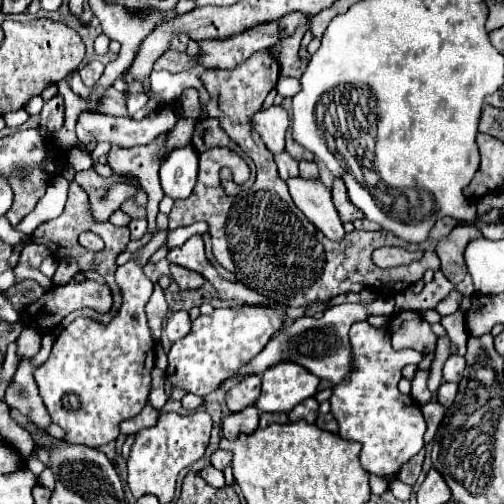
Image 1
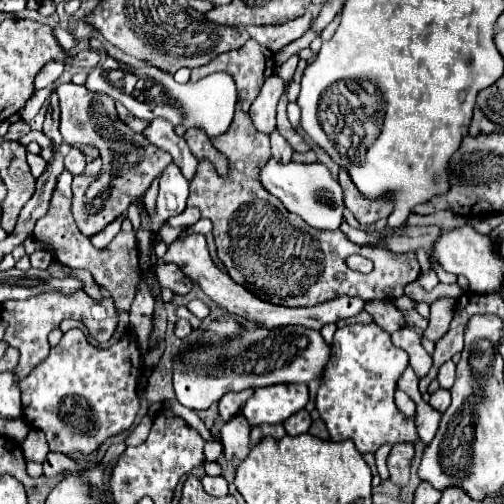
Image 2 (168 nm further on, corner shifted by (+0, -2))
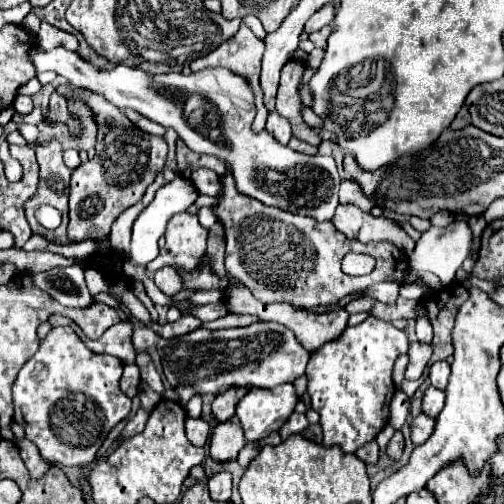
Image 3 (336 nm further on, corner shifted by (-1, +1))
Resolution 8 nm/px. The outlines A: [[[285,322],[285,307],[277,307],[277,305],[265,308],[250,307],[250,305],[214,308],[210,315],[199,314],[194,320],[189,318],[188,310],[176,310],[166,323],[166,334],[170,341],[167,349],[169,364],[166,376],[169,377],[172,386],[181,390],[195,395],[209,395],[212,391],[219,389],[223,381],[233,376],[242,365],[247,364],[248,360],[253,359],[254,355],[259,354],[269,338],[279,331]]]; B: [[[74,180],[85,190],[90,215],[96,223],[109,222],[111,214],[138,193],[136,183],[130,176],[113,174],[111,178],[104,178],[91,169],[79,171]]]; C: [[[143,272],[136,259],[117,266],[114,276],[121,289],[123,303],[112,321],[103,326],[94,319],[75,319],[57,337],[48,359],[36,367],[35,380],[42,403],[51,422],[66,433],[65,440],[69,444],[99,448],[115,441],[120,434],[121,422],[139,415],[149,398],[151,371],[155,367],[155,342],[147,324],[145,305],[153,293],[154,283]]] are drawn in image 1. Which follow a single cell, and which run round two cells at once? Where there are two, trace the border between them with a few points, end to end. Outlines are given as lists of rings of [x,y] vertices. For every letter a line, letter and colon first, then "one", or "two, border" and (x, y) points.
A: two, border (192, 320), (189, 330), (181, 338), (170, 343)
B: one
C: one

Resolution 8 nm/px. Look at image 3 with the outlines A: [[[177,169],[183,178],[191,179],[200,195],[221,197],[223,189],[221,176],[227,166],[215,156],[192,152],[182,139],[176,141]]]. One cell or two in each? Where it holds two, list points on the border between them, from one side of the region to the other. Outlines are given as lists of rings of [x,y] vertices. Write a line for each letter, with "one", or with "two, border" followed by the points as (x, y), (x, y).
A: two, border (219, 177), (211, 169), (197, 167), (191, 172), (191, 178)

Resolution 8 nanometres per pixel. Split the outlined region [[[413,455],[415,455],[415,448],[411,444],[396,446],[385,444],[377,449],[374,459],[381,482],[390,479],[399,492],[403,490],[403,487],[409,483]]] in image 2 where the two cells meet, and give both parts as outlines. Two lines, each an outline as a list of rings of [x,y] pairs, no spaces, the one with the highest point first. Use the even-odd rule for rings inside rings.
[[[385,444],[382,445],[380,449],[377,449],[376,453],[374,453],[374,459],[376,461],[377,471],[379,471],[379,477],[381,477],[381,482],[385,482],[387,479],[390,479],[388,471],[388,457],[391,449],[392,445]]]
[[[411,444],[392,446],[390,451],[388,457],[390,481],[397,486],[399,492],[409,483],[413,455],[415,455],[415,448]]]

